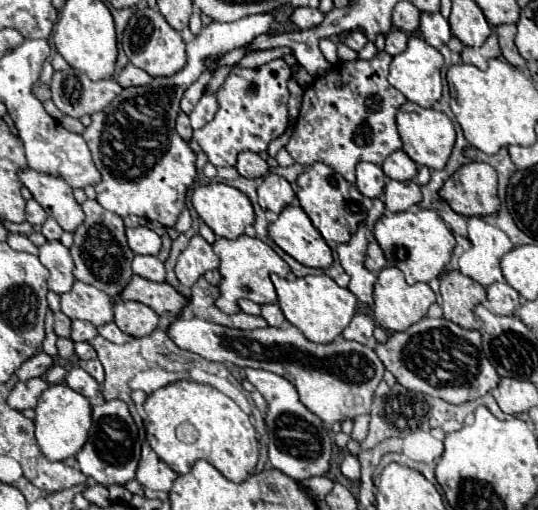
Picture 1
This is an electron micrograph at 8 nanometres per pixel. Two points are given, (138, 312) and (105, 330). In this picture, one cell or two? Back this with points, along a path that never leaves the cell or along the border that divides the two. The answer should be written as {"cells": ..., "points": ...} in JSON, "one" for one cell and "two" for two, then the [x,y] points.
{"cells":"two","points":[[114,320],[114,323],[116,323],[116,325],[122,331],[124,331],[124,333],[128,333],[128,335],[131,335],[133,338]]}

